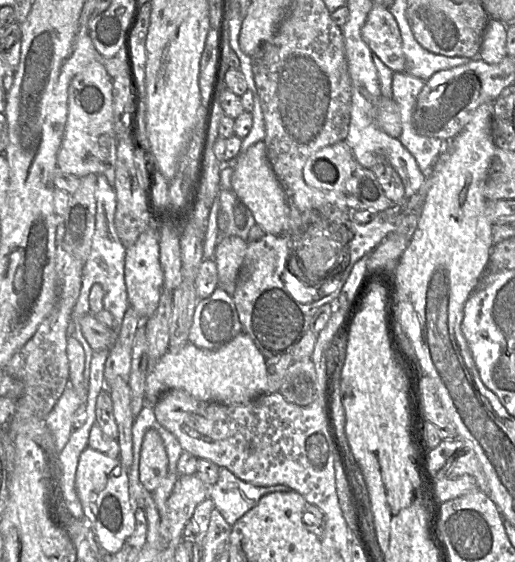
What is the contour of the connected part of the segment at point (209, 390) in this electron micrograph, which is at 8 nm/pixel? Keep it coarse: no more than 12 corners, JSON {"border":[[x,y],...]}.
{"border":[[245,331],[217,350],[168,350],[145,405],[172,389],[245,404],[268,393],[266,358]]}

